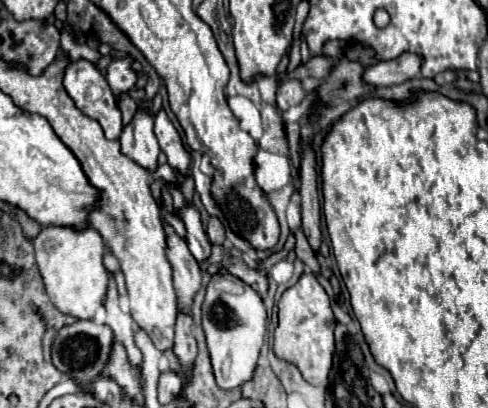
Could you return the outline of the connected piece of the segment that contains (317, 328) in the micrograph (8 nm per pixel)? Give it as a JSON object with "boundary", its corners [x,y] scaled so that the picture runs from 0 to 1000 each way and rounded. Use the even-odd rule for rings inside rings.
{"boundary":[[[623,667],[570,740],[570,799],[561,814],[566,873],[607,892],[635,941],[668,941],[684,873],[684,794],[689,779],[664,701],[639,667]]]}

